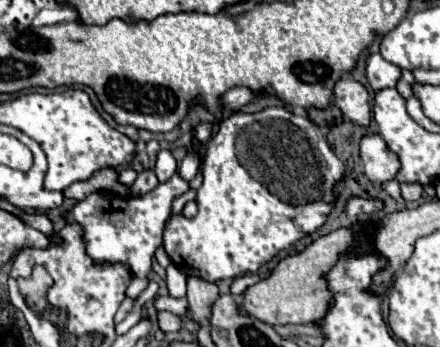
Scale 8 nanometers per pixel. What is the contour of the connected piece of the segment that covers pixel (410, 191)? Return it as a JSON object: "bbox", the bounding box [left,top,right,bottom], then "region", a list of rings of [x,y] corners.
{"bbox":[400,184,422,200],"region":[[[400,184],[400,192],[404,200],[418,200],[422,196],[420,184]]]}

